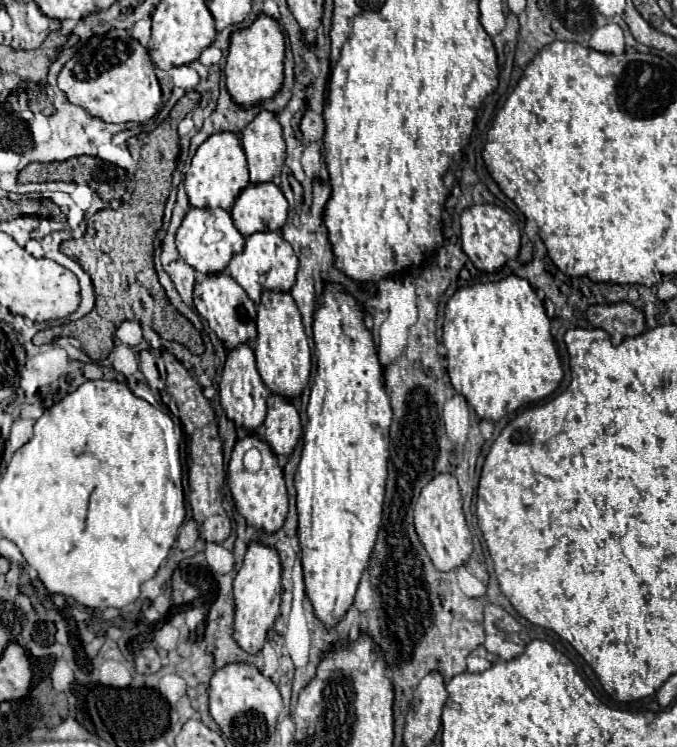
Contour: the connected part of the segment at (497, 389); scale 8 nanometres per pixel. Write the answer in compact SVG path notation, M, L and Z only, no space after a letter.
M510 274L498 282L458 288L446 304L442 344L448 350L448 376L454 390L468 400L468 404L482 420L496 422L528 402L546 398L558 388L560 380L564 378L560 358L552 342L550 318L546 316L544 304L536 296L530 282L516 274Z

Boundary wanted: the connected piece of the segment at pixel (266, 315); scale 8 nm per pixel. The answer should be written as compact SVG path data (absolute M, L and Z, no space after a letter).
M264 292L258 304L258 338L256 338L256 364L264 384L274 392L282 394L284 398L298 398L310 380L310 346L304 334L302 316L296 308L296 302L290 294L284 292Z

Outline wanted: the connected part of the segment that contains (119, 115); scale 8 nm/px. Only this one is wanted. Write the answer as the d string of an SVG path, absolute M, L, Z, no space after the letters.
M110 30L104 36L92 36L88 44L64 64L62 72L58 74L58 88L68 96L72 104L82 106L104 122L146 122L160 110L162 104L160 84L156 80L148 50L126 30Z

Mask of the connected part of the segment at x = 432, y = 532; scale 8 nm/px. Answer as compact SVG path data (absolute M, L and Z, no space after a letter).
M438 474L432 478L420 492L420 498L414 506L414 526L424 544L426 552L430 554L434 566L442 572L462 566L472 554L472 536L466 526L462 514L462 496L458 488L458 480L452 474Z

